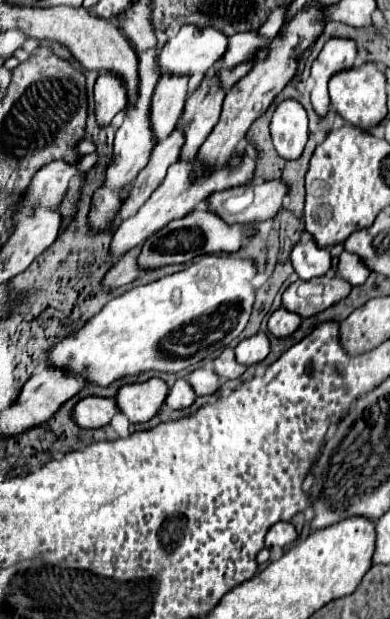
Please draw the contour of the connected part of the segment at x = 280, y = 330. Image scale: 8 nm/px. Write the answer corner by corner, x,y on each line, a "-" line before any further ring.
279,307
269,317
269,331
275,337
287,337
287,335
291,335
299,327
299,323
301,323
301,317
297,313
287,311
285,307

